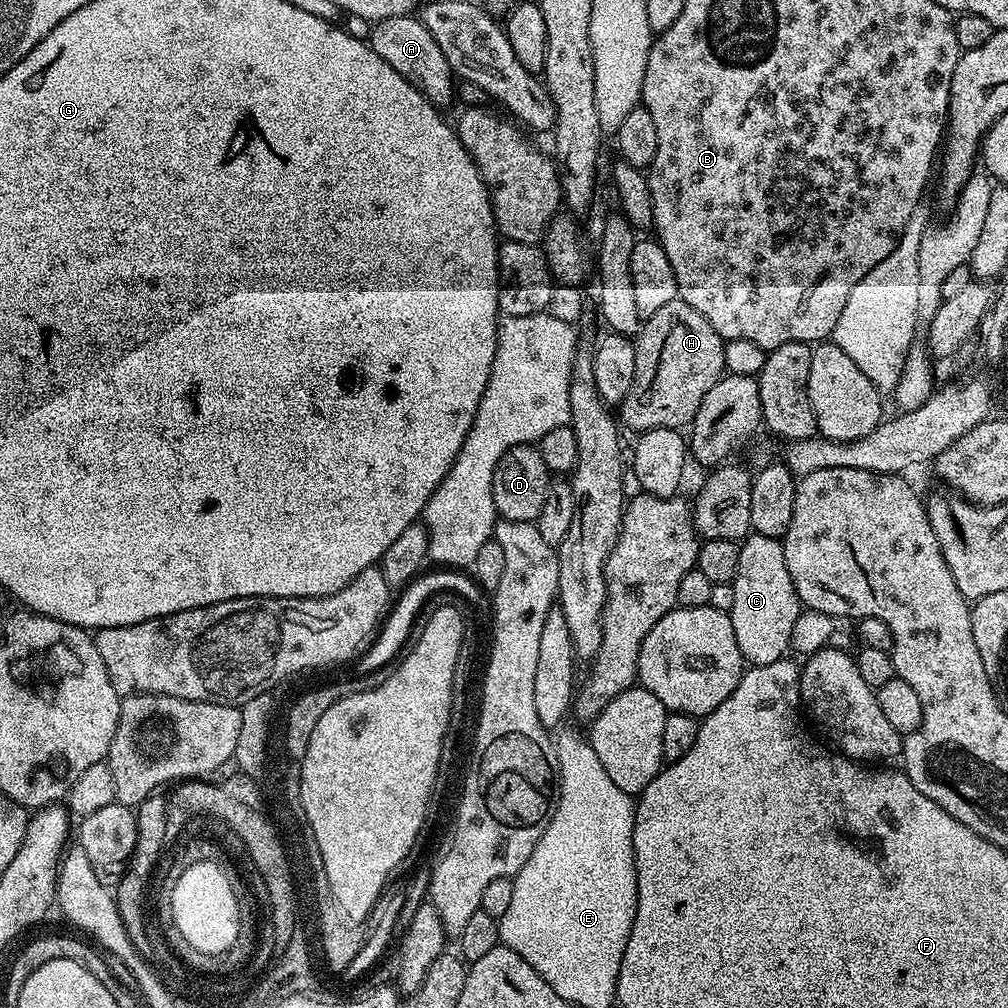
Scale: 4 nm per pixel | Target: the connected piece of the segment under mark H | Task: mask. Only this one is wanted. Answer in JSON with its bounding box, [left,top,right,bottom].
[618,299,725,433]

